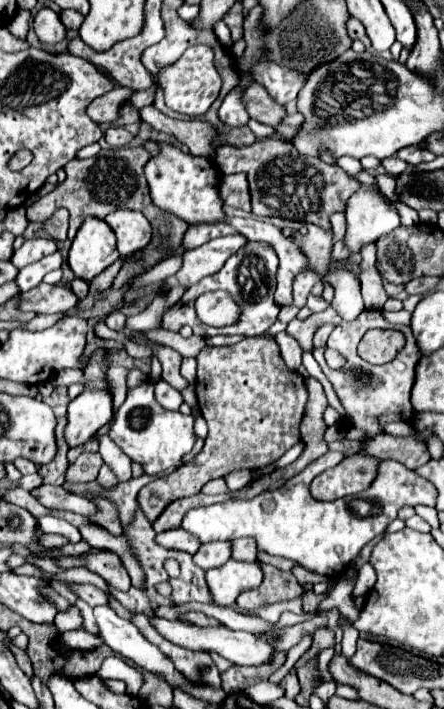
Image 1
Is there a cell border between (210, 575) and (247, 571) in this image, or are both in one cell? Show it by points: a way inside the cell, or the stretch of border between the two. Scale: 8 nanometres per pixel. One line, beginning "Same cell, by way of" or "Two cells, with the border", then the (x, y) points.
Same cell, by way of (229, 578)

